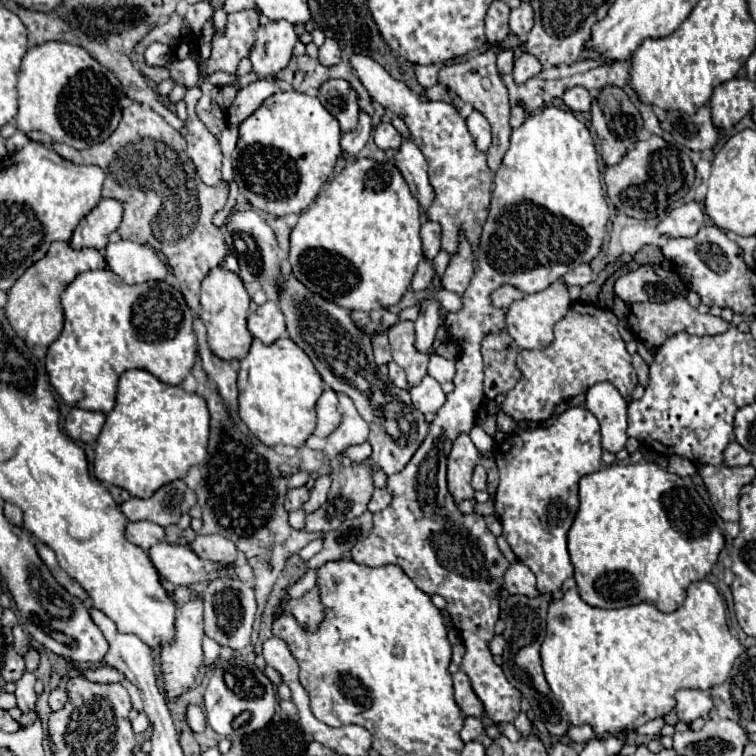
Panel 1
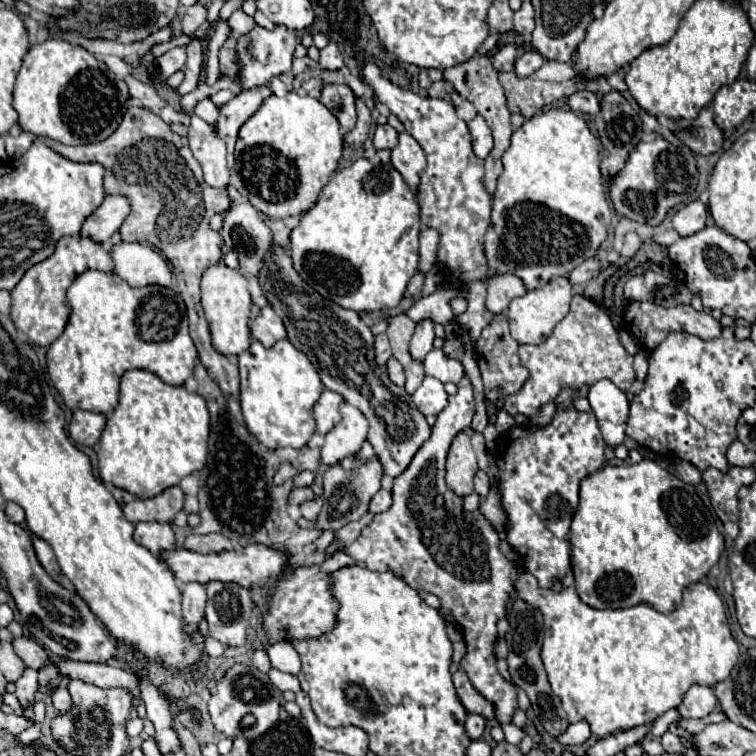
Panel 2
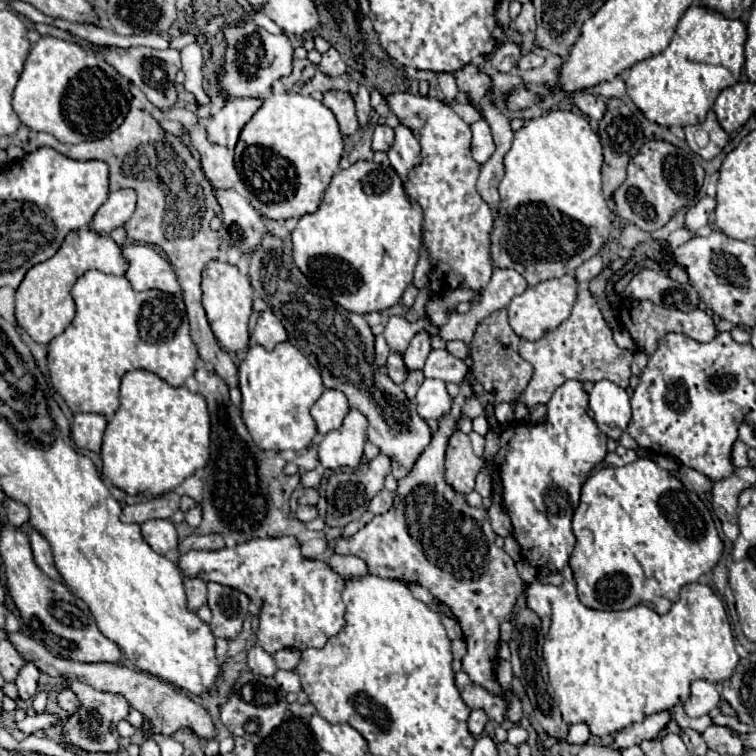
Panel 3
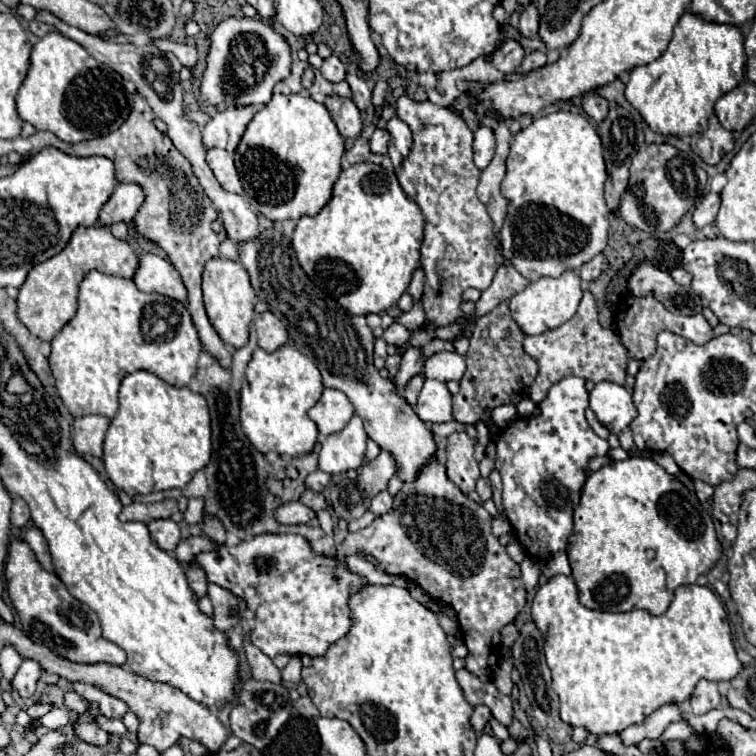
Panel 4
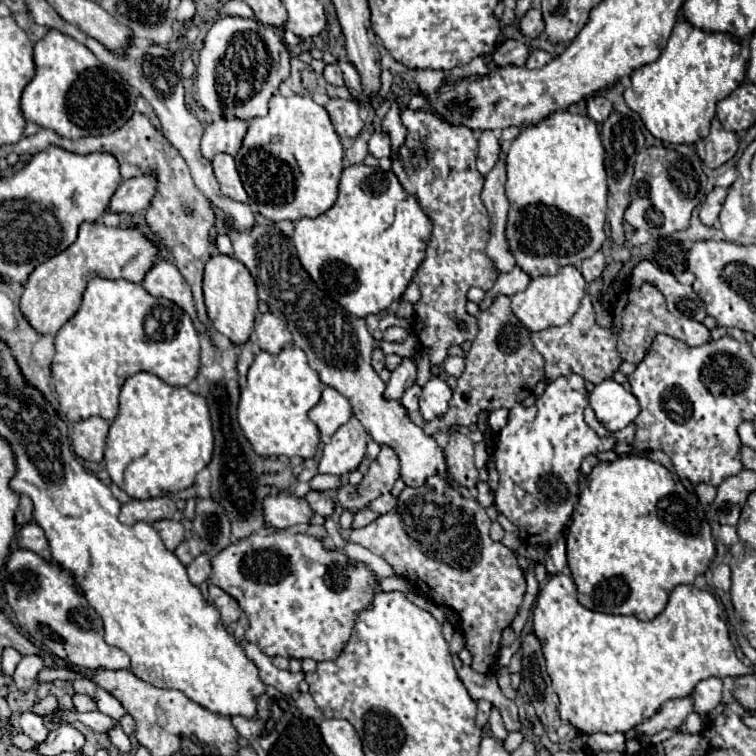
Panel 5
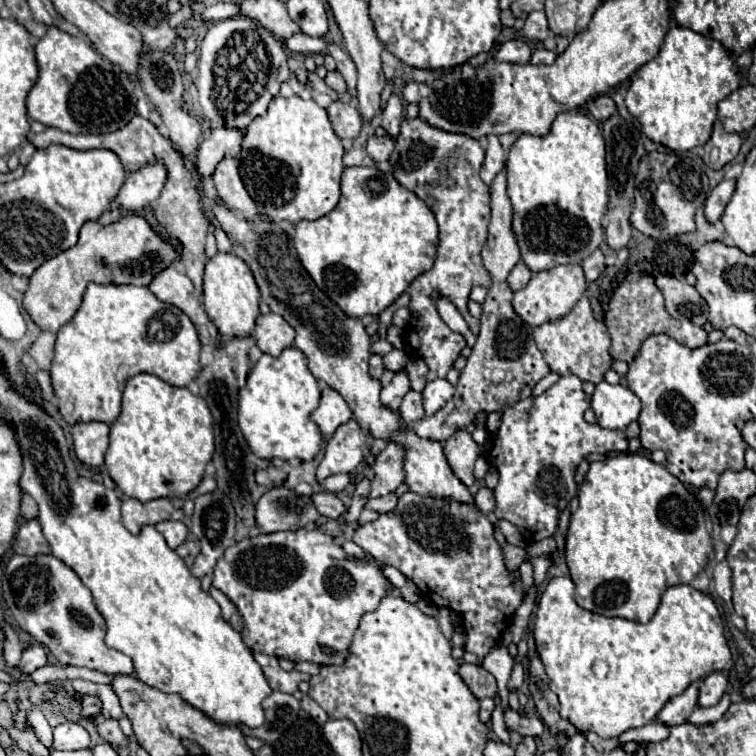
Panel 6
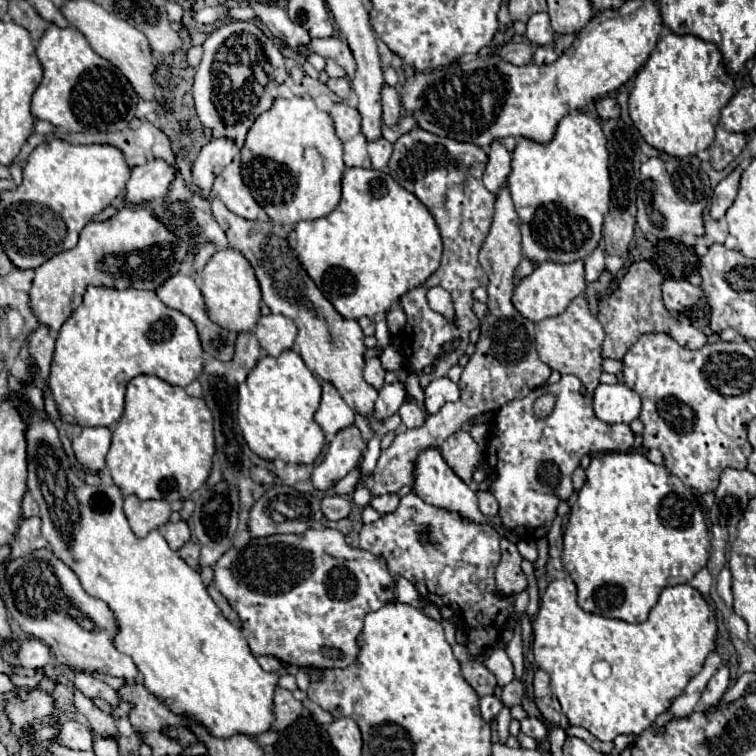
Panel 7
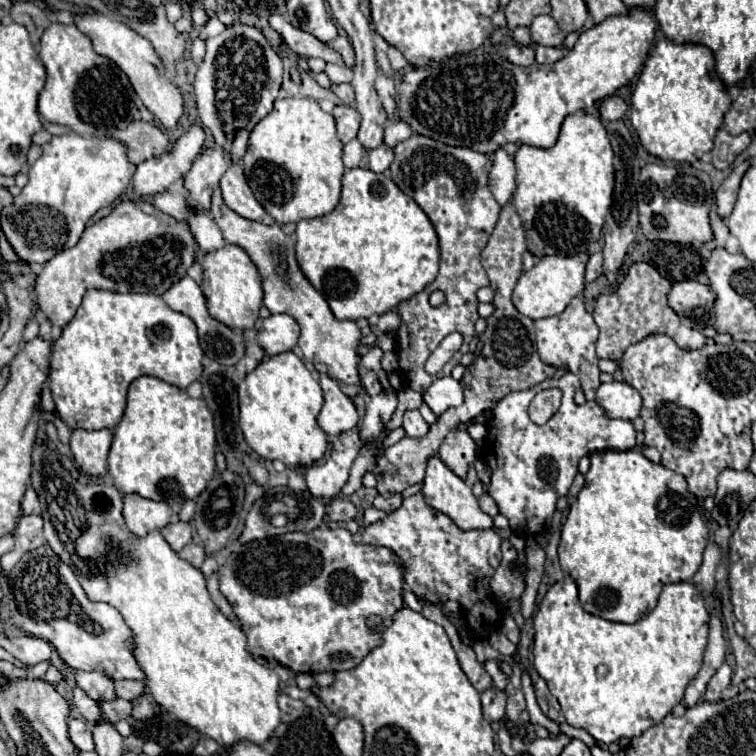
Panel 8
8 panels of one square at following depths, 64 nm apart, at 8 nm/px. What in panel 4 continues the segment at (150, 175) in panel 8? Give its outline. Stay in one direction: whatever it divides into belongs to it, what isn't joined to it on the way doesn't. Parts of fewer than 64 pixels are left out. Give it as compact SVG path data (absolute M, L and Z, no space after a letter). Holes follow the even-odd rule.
M118 184L110 196L110 200L100 210L100 222L112 224L112 222L126 222L136 216L144 202L146 194L140 184Z

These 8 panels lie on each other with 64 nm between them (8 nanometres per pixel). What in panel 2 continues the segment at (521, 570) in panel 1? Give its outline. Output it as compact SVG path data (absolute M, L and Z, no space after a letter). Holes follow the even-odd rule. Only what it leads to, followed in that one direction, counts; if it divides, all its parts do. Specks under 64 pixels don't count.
M528 572L518 574L516 592L544 616L546 636L542 644L542 662L546 666L552 690L562 702L568 724L586 720L592 734L598 738L646 724L662 716L666 710L680 706L692 684L698 682L704 686L714 686L722 682L738 660L738 652L734 648L726 648L726 642L736 640L730 634L724 602L716 590L704 582L690 584L684 590L682 604L670 614L660 614L650 604L636 604L624 610L596 610L578 598L574 586L562 588L560 592L540 588L538 580Z

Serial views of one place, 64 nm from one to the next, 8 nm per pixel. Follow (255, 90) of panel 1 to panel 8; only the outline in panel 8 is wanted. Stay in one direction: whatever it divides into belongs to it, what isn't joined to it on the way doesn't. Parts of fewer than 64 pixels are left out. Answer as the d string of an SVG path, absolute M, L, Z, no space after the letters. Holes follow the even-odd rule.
M214 148L210 152L202 152L190 172L184 176L184 186L188 190L188 206L196 212L208 212L210 210L210 196L214 186L218 186L222 174L228 168L228 158L220 148Z

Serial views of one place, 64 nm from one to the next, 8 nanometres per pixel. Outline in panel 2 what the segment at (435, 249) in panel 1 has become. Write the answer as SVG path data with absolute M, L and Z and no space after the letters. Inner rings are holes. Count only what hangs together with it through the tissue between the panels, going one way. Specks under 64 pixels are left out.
M432 228L422 230L420 234L420 264L418 264L418 272L420 274L428 274L436 262L436 244L438 244L438 232Z

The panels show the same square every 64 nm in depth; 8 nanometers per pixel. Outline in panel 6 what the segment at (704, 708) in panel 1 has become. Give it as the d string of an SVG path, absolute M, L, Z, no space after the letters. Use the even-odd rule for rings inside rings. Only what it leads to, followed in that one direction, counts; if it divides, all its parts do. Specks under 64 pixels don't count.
M716 670L712 674L708 674L702 682L702 688L700 688L700 696L698 696L698 704L700 706L716 706L724 694L728 686L728 678L724 672Z

